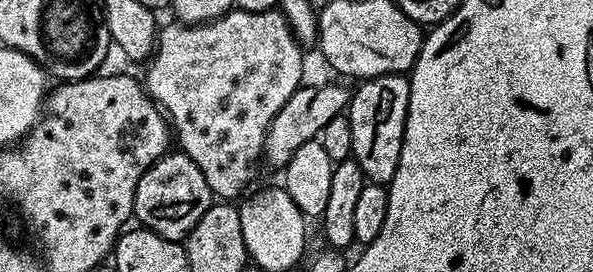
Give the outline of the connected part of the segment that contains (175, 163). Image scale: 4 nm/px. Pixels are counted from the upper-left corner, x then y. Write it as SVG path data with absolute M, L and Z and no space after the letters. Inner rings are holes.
M169 152L149 170L145 170L141 182L137 182L133 216L142 227L149 229L150 232L155 232L161 237L169 238L170 240L182 241L191 232L201 216L205 214L205 210L211 207L212 203L213 197L200 167L182 152L176 152L176 154Z

